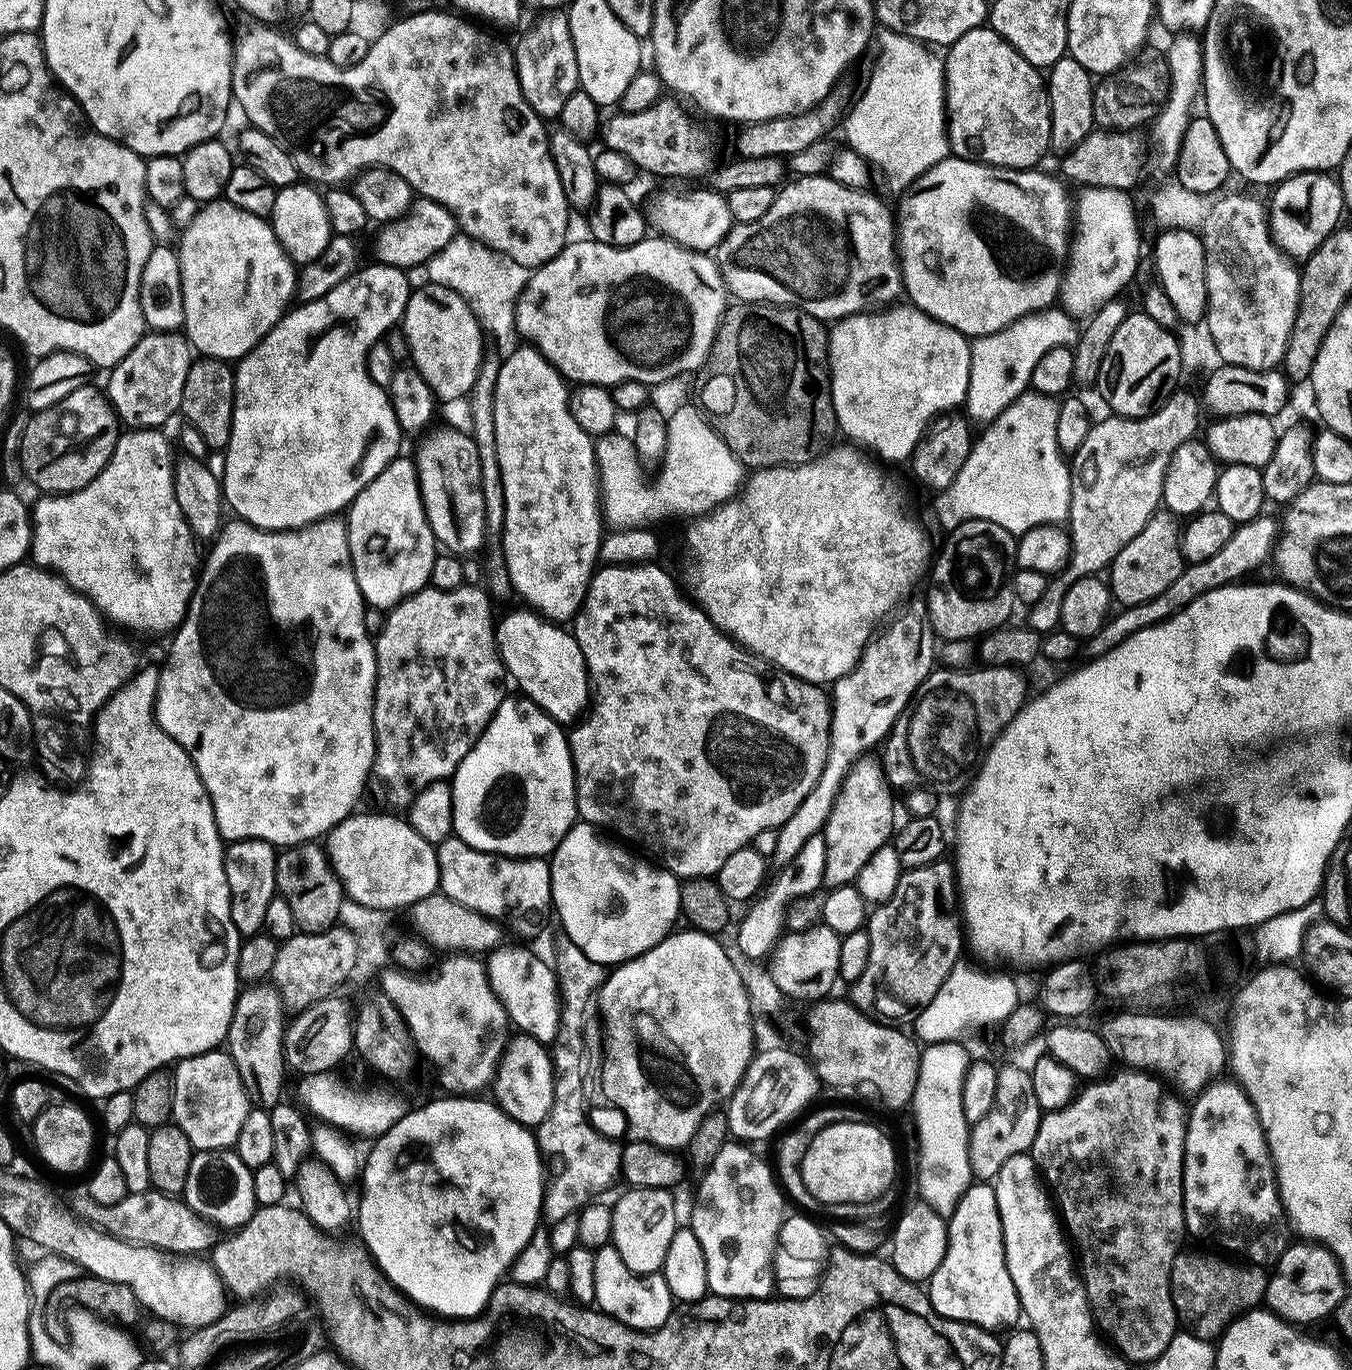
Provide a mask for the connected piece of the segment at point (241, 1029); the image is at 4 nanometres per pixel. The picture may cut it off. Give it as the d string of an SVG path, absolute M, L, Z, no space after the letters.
M252 982L239 989L234 1006L234 1014L230 1018L228 1027L228 1039L226 1041L226 1051L232 1057L234 1066L238 1066L238 1074L242 1078L245 1088L253 1097L256 1096L263 1107L271 1110L274 1105L281 1103L284 1092L284 1030L286 1027L286 1003L282 992L275 983L272 982Z

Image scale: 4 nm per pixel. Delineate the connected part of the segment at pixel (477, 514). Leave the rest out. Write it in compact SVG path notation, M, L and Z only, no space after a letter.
M446 428L414 456L414 463L424 513L437 541L461 558L474 555L483 546L490 531L482 486L482 466L475 439L456 428Z

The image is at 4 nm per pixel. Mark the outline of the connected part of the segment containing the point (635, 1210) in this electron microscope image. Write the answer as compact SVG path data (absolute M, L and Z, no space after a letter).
M667 1187L633 1188L620 1196L612 1209L612 1247L622 1254L622 1262L637 1276L648 1276L651 1272L660 1272L666 1262L666 1250L670 1250L670 1241L678 1227L674 1216L674 1198Z

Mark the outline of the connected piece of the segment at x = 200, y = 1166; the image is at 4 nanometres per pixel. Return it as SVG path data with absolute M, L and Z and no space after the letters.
M234 1150L218 1152L193 1151L190 1158L190 1171L186 1173L186 1186L182 1199L190 1210L216 1226L217 1229L235 1230L251 1225L252 1215L258 1211L254 1198L253 1169L238 1158Z

